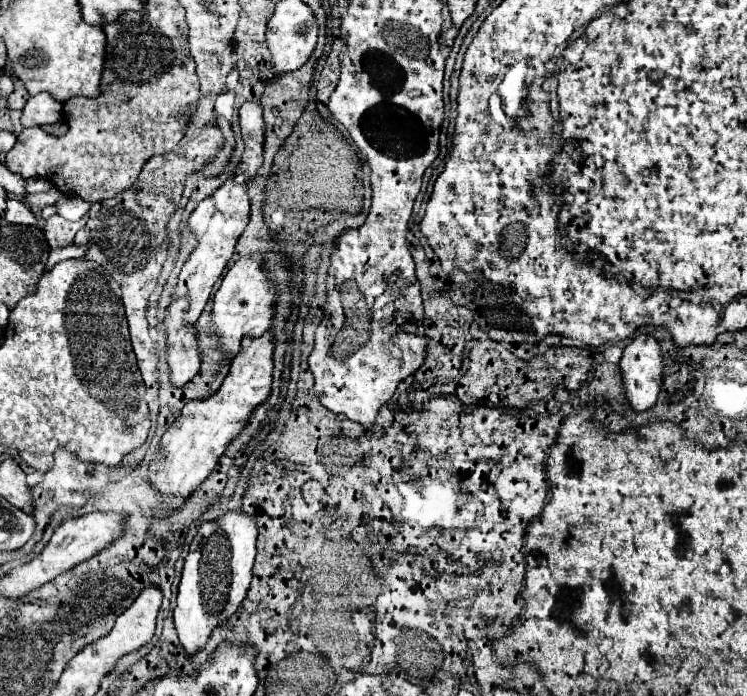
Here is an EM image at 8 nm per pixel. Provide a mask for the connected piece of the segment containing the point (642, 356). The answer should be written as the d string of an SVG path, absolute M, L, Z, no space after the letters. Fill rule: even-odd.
M639 335L625 349L619 361L625 397L633 411L647 411L661 391L663 357L655 337Z

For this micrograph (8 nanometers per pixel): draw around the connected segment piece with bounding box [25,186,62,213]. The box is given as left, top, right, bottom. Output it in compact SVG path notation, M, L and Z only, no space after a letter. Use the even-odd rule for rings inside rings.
M53 186L47 192L26 195L25 200L27 206L36 213L36 211L41 211L46 206L55 204L61 195L62 193Z

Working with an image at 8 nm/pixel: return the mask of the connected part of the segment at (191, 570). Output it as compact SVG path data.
M241 509L229 511L221 519L207 521L199 527L199 533L193 539L189 555L185 559L177 607L173 609L175 631L185 649L185 655L193 657L197 651L201 651L209 641L213 629L227 621L247 597L253 579L255 539L255 519L245 515Z

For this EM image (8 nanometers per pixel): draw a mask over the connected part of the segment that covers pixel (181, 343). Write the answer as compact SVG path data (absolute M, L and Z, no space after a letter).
M187 299L173 301L167 309L167 353L169 375L175 387L183 387L191 381L201 367L201 353L197 347L197 327L183 323L183 311L187 311Z

